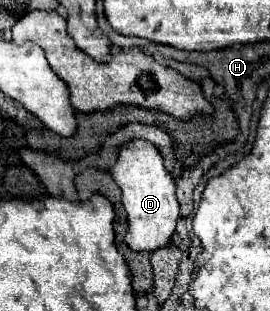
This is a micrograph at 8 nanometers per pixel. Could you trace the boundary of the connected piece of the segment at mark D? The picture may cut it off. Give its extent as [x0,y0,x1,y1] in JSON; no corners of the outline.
[110,139,178,251]

